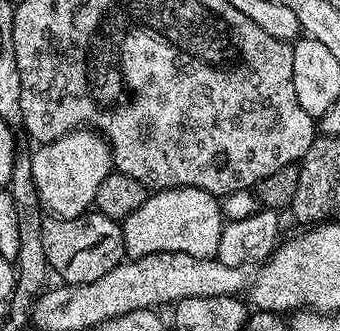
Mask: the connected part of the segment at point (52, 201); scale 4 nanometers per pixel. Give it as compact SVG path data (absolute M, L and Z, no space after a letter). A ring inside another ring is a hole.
M82 127L63 135L59 139L42 144L37 154L32 154L33 177L35 191L38 193L40 208L53 217L79 217L96 202L99 183L107 179L107 175L114 172L113 151L108 141L100 133Z

